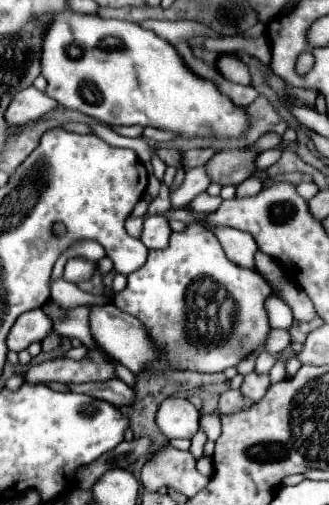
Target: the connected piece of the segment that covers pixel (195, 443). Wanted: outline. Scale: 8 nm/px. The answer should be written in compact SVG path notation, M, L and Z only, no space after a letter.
M199 429L199 433L191 439L191 453L195 455L195 459L199 459L201 455L203 455L203 445L205 445L205 441L207 441L207 435L203 433L203 429Z

